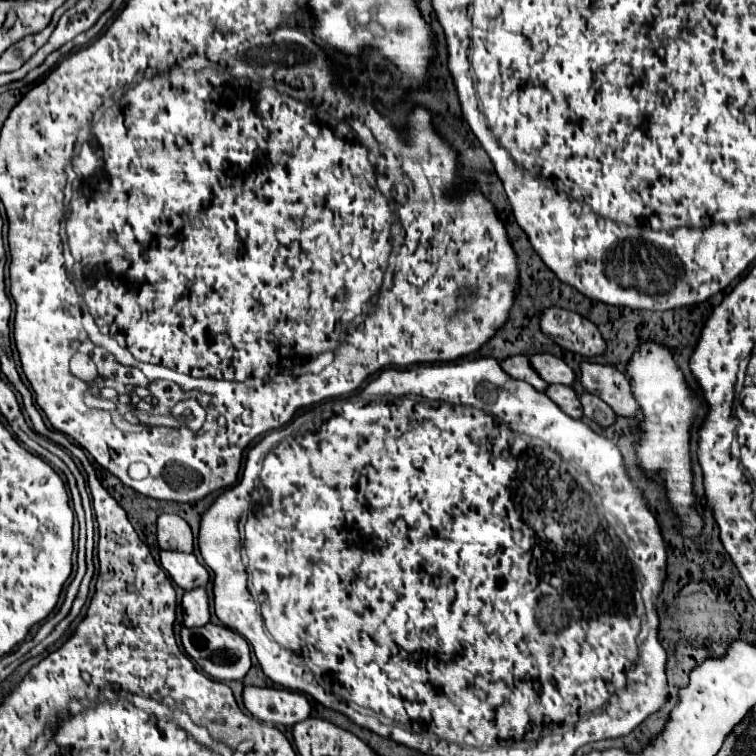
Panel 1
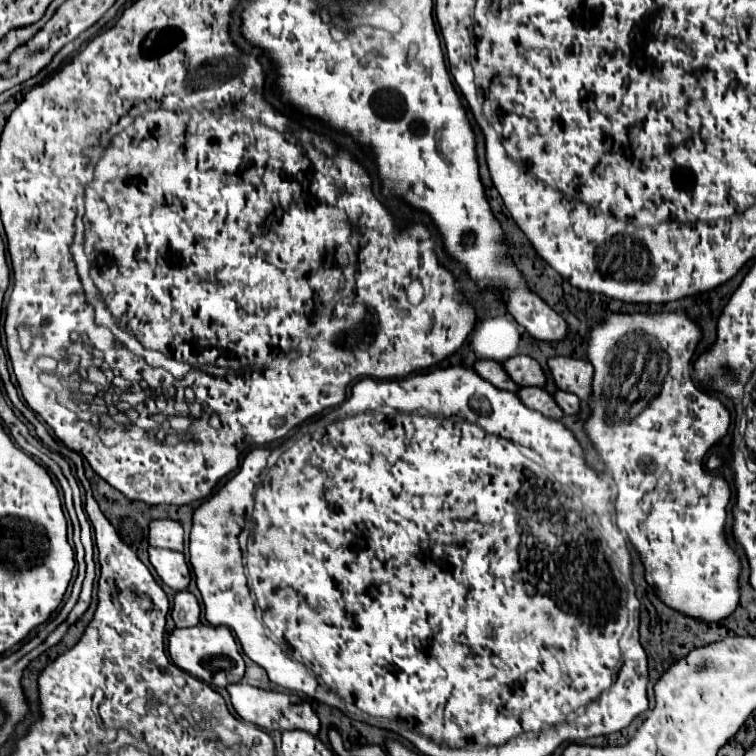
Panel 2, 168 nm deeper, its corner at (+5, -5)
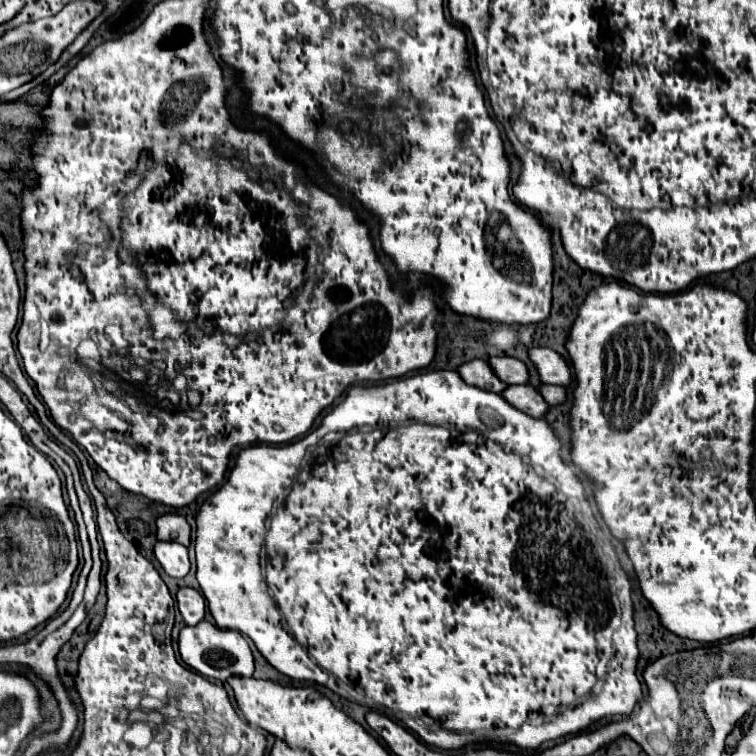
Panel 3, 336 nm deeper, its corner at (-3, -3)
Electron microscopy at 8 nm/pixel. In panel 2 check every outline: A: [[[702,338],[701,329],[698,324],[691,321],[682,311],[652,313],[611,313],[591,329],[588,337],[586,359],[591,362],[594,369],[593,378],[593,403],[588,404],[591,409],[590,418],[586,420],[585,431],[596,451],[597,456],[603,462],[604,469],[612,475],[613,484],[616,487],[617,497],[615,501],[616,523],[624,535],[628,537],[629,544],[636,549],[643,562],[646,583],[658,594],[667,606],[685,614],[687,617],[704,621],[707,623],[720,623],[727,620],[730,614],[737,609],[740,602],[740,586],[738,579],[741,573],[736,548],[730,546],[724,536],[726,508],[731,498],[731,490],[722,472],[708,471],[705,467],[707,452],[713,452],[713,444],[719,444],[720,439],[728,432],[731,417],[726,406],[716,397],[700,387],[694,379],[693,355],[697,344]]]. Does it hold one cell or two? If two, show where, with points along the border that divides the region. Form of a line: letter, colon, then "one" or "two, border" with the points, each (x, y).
A: one

